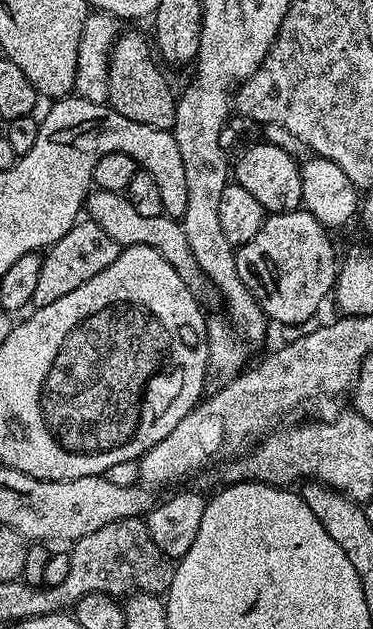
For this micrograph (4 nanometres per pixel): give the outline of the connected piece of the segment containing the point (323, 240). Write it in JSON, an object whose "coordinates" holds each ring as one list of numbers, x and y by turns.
{"coordinates":[[297,208,291,213,270,214,264,220,261,231,257,231,249,243,238,246,235,262,239,274,272,322,306,326,307,320,322,307,323,300,332,296,336,287,337,259,335,261,335,249,331,246,330,236,332,234,313,214]]}

